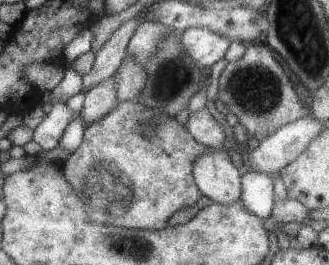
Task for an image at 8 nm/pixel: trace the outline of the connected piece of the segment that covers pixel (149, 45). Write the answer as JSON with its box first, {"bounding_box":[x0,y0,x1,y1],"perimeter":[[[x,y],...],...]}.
{"bounding_box":[125,21,171,65],"perimeter":[[[142,21],[129,38],[125,55],[131,56],[135,62],[145,65],[147,58],[153,56],[157,42],[171,32],[171,28],[161,26],[159,22]]]}

